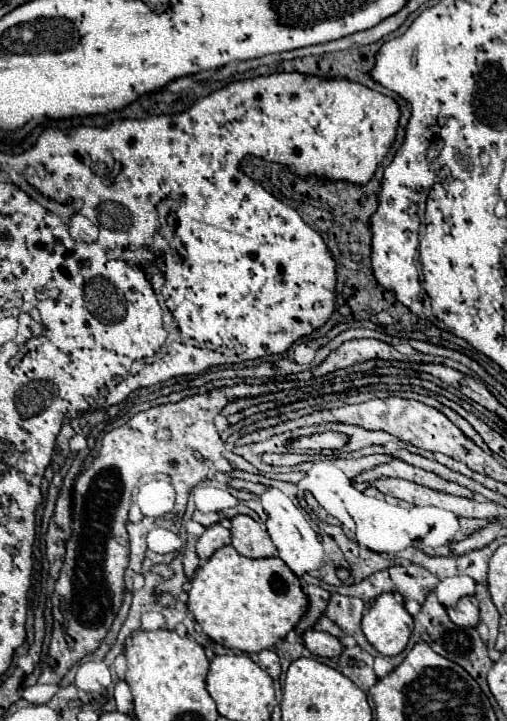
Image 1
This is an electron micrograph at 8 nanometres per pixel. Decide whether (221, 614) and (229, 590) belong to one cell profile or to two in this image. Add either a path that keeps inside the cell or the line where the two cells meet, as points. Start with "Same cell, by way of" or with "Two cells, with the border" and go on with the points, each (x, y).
Same cell, by way of (219, 612)

